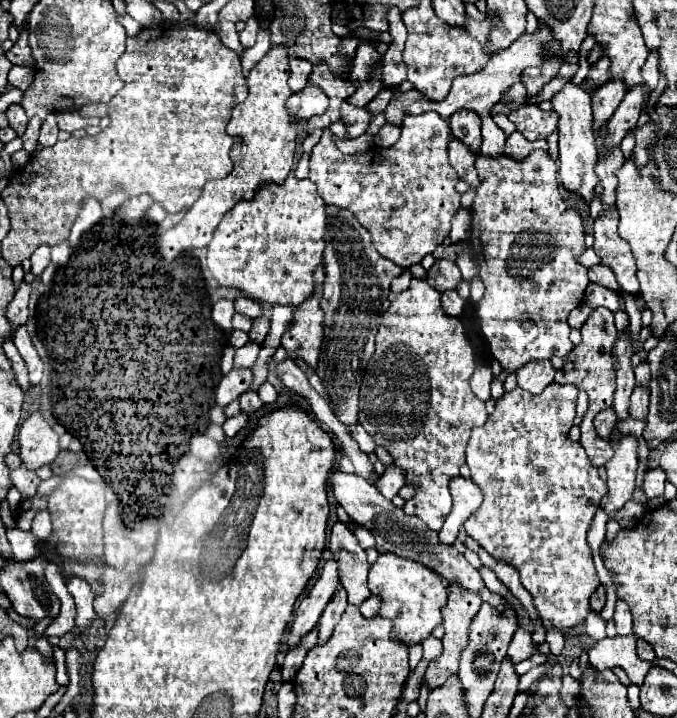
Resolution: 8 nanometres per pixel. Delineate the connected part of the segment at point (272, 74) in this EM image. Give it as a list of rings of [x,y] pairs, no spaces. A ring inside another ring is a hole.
[[[273,46],[265,54],[265,58],[251,70],[247,78],[249,96],[243,104],[237,104],[233,108],[233,116],[225,130],[229,136],[241,138],[241,141],[235,141],[230,152],[235,165],[233,172],[223,180],[211,180],[209,184],[205,184],[203,194],[193,204],[193,208],[185,212],[183,220],[157,238],[155,244],[161,258],[171,262],[183,252],[195,248],[207,248],[223,214],[229,212],[239,200],[253,200],[255,192],[265,184],[285,182],[285,178],[293,168],[295,136],[297,136],[297,126],[289,118],[285,108],[285,102],[291,96],[287,80],[289,80],[289,56],[283,46]]]

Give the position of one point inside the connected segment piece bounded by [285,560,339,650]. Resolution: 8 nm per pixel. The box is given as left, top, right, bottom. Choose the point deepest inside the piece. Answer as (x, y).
(312, 607)

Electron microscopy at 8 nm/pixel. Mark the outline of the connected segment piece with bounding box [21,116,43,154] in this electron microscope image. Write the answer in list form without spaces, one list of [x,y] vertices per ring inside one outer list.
[[[33,116],[31,120],[29,120],[29,126],[27,126],[27,130],[25,130],[25,134],[23,134],[23,150],[27,150],[29,154],[33,154],[35,152],[35,148],[37,148],[37,138],[39,138],[39,128],[41,128],[41,120],[37,118],[37,116]]]

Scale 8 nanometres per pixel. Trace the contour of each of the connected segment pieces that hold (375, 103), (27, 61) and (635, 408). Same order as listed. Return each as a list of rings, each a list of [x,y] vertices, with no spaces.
[[[383,88],[365,108],[375,116],[375,114],[381,114],[385,108],[387,108],[387,104],[389,104],[389,100],[391,100],[391,94],[393,94],[393,90],[387,90],[387,88]]]
[[[25,28],[25,30],[21,32],[17,44],[15,44],[11,50],[7,50],[5,54],[7,54],[7,60],[9,60],[11,64],[33,68],[33,66],[35,66],[35,60],[33,60],[33,56],[31,56],[31,48],[29,48],[27,36],[29,36],[29,32],[27,32],[27,28]]]
[[[635,386],[631,396],[631,406],[629,406],[629,416],[635,420],[645,420],[647,408],[649,408],[649,390]]]

